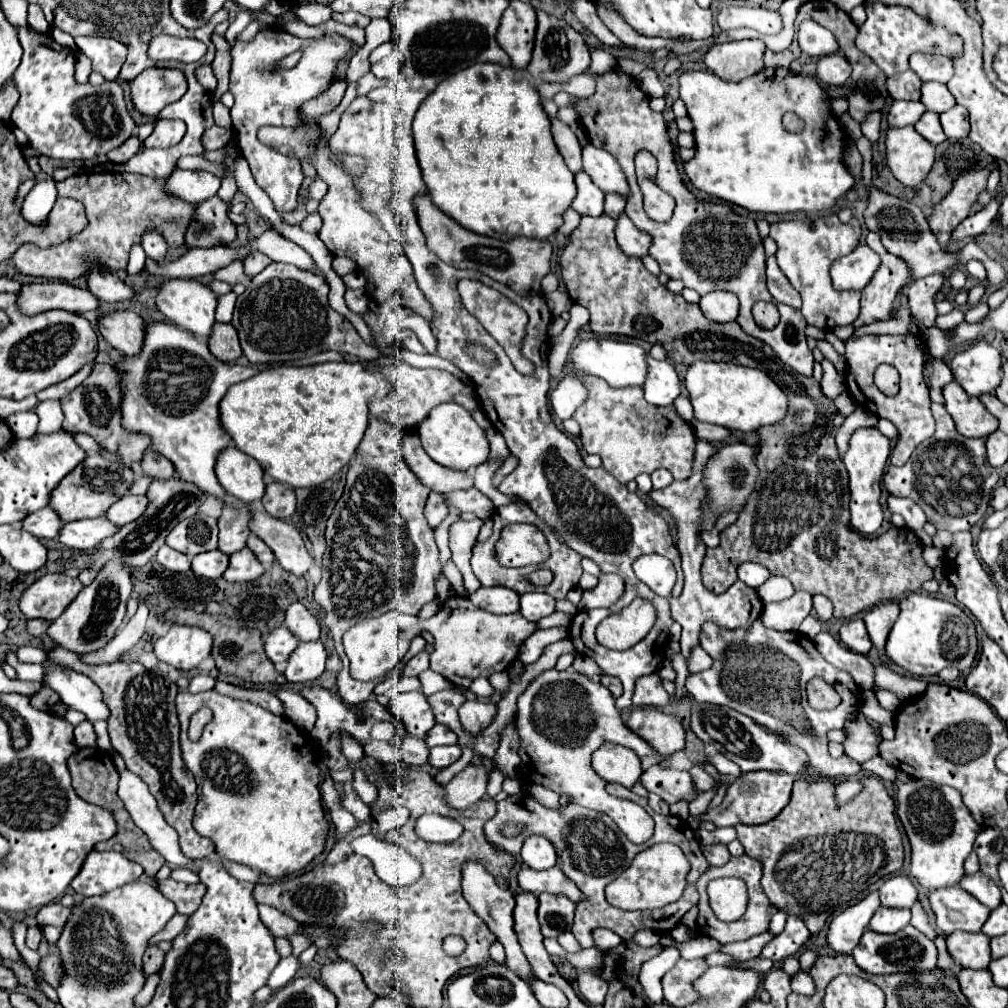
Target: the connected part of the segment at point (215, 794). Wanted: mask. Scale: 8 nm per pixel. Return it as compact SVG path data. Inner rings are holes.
M184 690L176 698L176 708L180 720L182 758L198 784L194 828L198 834L208 836L214 842L216 854L220 854L224 860L250 866L270 878L284 878L294 874L320 856L324 852L330 824L324 818L320 802L320 750L312 736L304 730L298 730L284 716L276 716L254 702L222 696L216 690L202 694L190 694ZM202 706L212 708L214 718L210 726L204 728L202 738L198 742L190 742L186 736L188 722L190 716ZM244 782L246 790L240 790L240 784Z

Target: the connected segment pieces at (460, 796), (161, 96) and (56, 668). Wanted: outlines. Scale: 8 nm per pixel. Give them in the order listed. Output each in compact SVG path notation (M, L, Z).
M468 764L446 786L446 802L452 808L468 808L486 796L488 768L484 764Z
M146 68L132 82L132 104L144 116L156 118L158 112L180 100L186 90L186 78L176 68Z
M24 646L18 650L18 658L20 662L40 664L44 668L42 684L52 688L70 708L84 712L90 722L108 720L108 708L100 698L100 688L88 676L52 662L48 658L48 652L40 648Z

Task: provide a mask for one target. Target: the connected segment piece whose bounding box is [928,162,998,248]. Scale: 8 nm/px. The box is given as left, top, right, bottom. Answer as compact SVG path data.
M994 162L988 170L972 170L972 174L960 174L952 192L928 216L928 224L944 248L954 228L970 216L970 208L976 204L978 194L986 188L986 180L996 166L998 164Z

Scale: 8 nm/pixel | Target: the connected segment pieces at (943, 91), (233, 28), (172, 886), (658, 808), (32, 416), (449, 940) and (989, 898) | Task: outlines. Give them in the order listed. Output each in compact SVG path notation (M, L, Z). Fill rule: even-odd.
M924 82L920 102L926 106L926 110L938 112L938 114L946 112L948 108L952 108L956 104L956 100L950 94L950 90L946 88L946 84L940 84L940 82Z
M244 10L244 12L240 12L238 16L236 16L236 20L228 26L228 30L226 30L226 40L230 40L230 42L234 42L236 40L236 36L250 24L250 20L252 20L252 14L248 12L248 10Z
M172 878L158 882L158 890L176 904L178 914L186 914L186 916L192 914L192 910L196 910L196 906L200 906L200 898L204 896L202 884L188 886L188 884L174 882Z
M650 794L650 796L648 796L648 806L650 806L654 812L658 812L658 814L664 814L664 816L670 814L670 812L668 812L668 804L666 804L660 796L656 796L656 794Z
M28 410L28 412L18 412L18 414L12 414L10 418L6 418L6 424L10 426L10 430L14 432L16 438L28 438L28 436L36 434L38 416L36 416L36 412L32 412L32 410Z
M448 936L443 942L443 950L450 956L459 956L466 948L466 942L460 936Z
M976 872L976 874L964 874L960 880L960 886L974 894L982 904L986 904L988 908L996 908L1002 902L1000 896L1000 888L994 884L994 880L984 874L984 872Z

